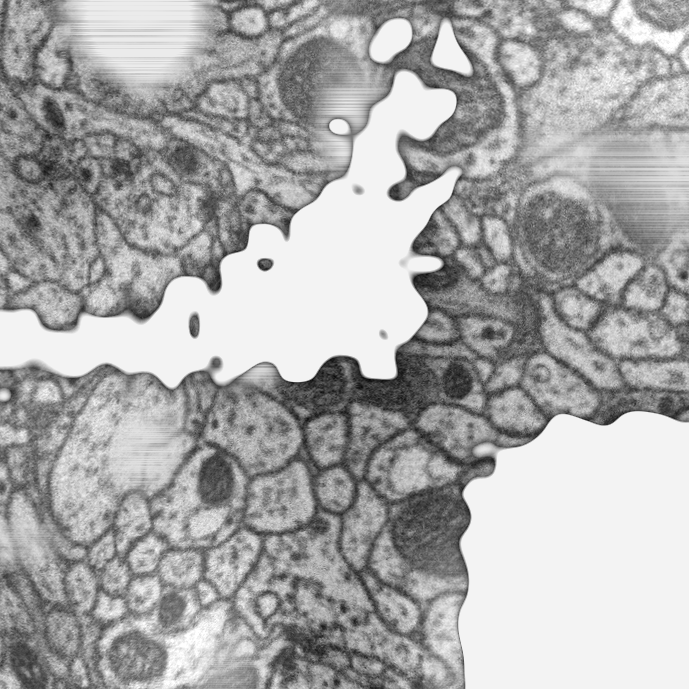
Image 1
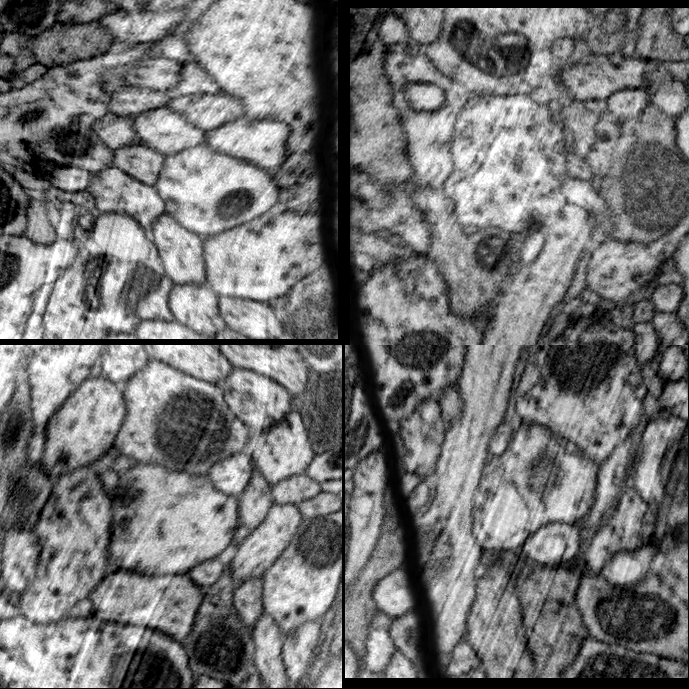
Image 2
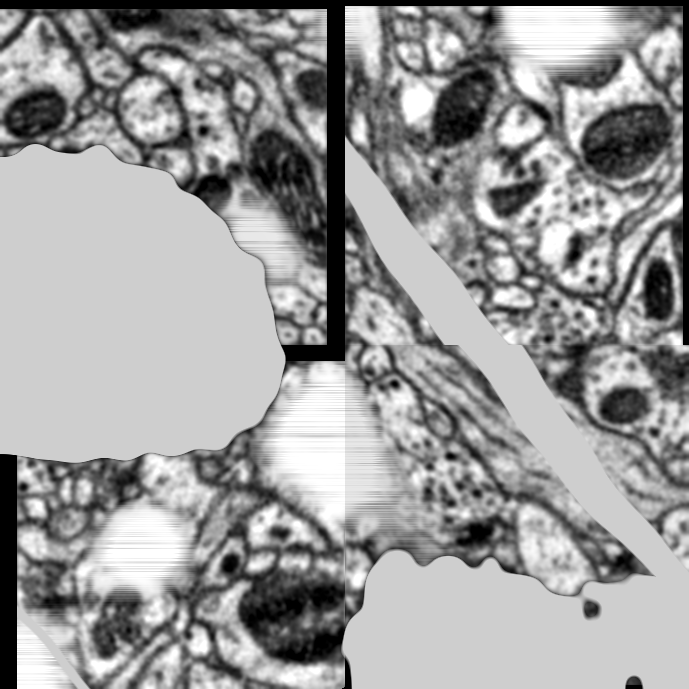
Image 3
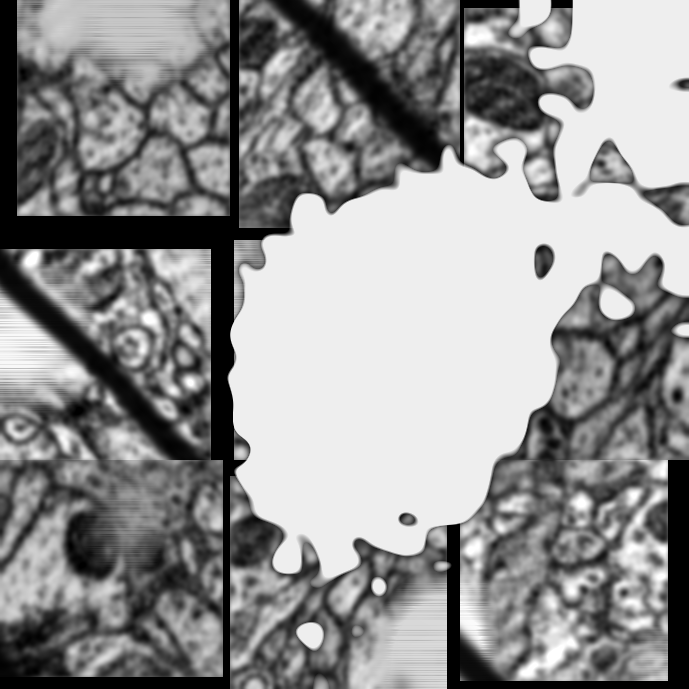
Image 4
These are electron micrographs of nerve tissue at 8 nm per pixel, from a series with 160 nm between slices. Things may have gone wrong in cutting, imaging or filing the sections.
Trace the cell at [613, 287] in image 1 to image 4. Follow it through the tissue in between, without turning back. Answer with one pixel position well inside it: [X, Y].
[539, 171]

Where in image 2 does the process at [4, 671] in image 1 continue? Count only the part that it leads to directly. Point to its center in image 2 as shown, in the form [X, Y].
[26, 8]

